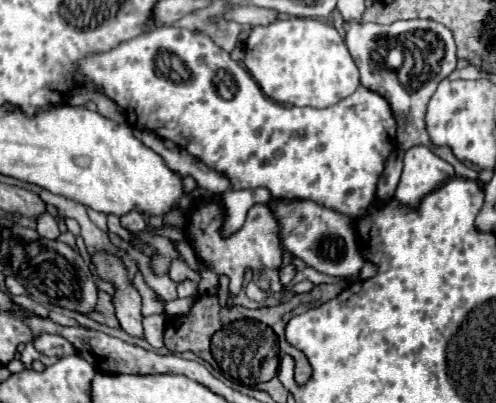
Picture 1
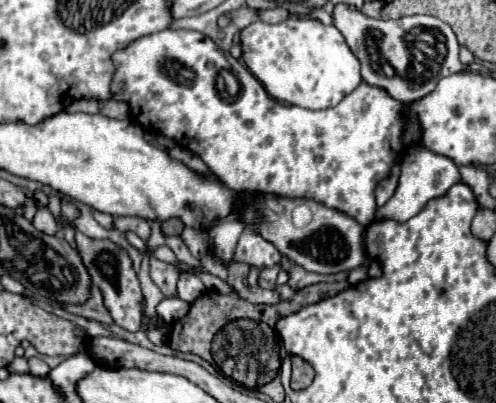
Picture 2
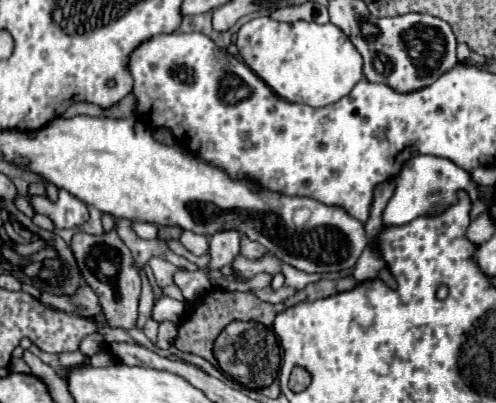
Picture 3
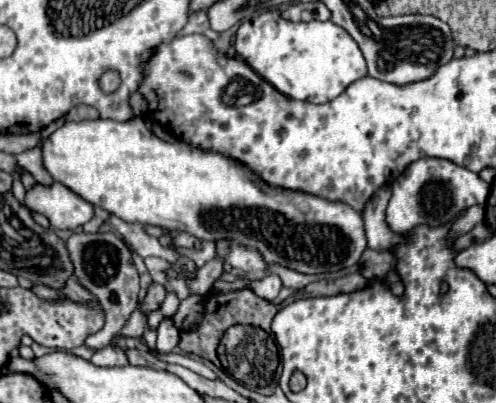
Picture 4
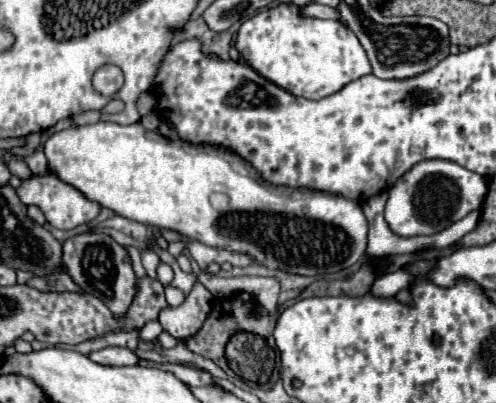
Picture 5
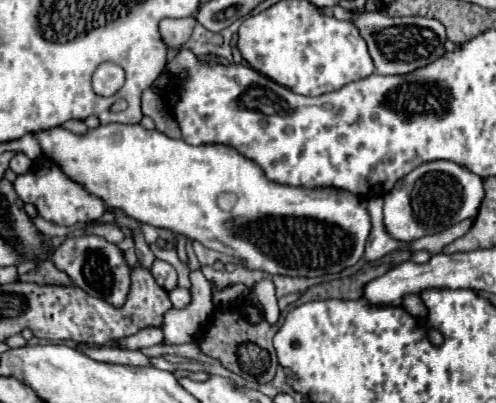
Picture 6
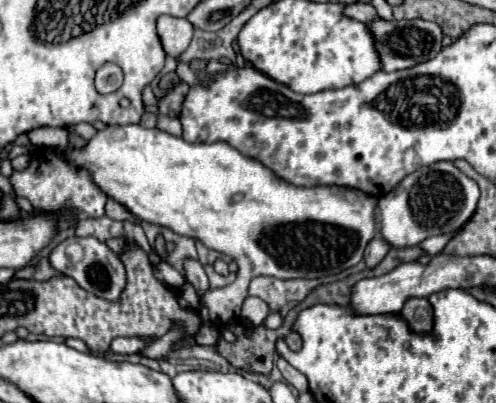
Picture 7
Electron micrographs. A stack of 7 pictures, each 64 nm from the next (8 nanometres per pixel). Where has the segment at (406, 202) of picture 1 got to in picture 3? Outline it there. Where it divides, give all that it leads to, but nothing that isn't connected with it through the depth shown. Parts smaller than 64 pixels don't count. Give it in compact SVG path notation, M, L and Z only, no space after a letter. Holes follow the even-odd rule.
M414 156L404 164L400 174L396 176L396 190L384 210L386 226L404 226L418 216L438 216L446 208L458 202L458 192L464 190L470 196L468 172L456 166L452 160L436 158L436 156Z

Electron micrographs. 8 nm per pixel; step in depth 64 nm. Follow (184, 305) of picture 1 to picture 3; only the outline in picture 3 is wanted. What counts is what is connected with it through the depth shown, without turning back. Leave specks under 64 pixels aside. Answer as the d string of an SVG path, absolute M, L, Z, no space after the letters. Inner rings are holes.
M162 296L154 304L154 310L152 310L152 320L156 320L156 322L170 320L170 322L178 324L182 320L182 316L184 316L184 302L178 302L168 296Z

